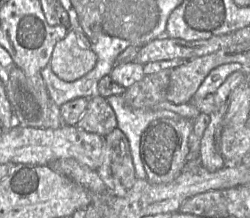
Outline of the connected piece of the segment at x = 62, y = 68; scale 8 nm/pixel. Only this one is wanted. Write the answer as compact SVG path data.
M69 29L66 37L55 45L50 60L53 72L66 82L82 78L96 63L95 52L80 44L73 29Z

